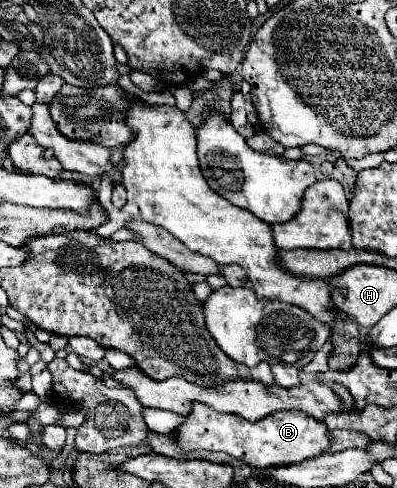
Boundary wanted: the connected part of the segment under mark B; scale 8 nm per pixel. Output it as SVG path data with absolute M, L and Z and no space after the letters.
M193 403L191 413L183 417L183 423L171 433L171 439L185 453L195 449L223 451L253 467L255 471L275 465L299 463L303 459L321 455L329 447L329 431L325 423L301 411L277 411L251 423L241 415L219 413L211 407L205 407L203 403Z

